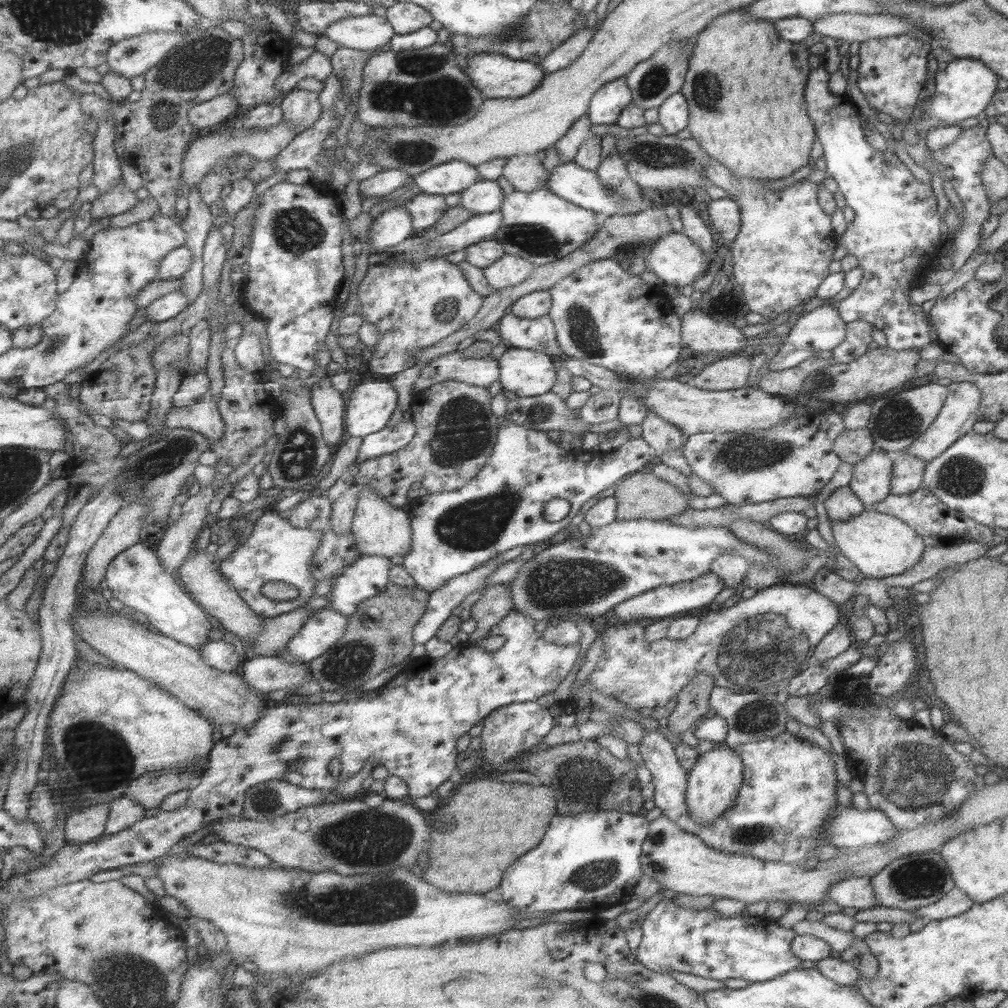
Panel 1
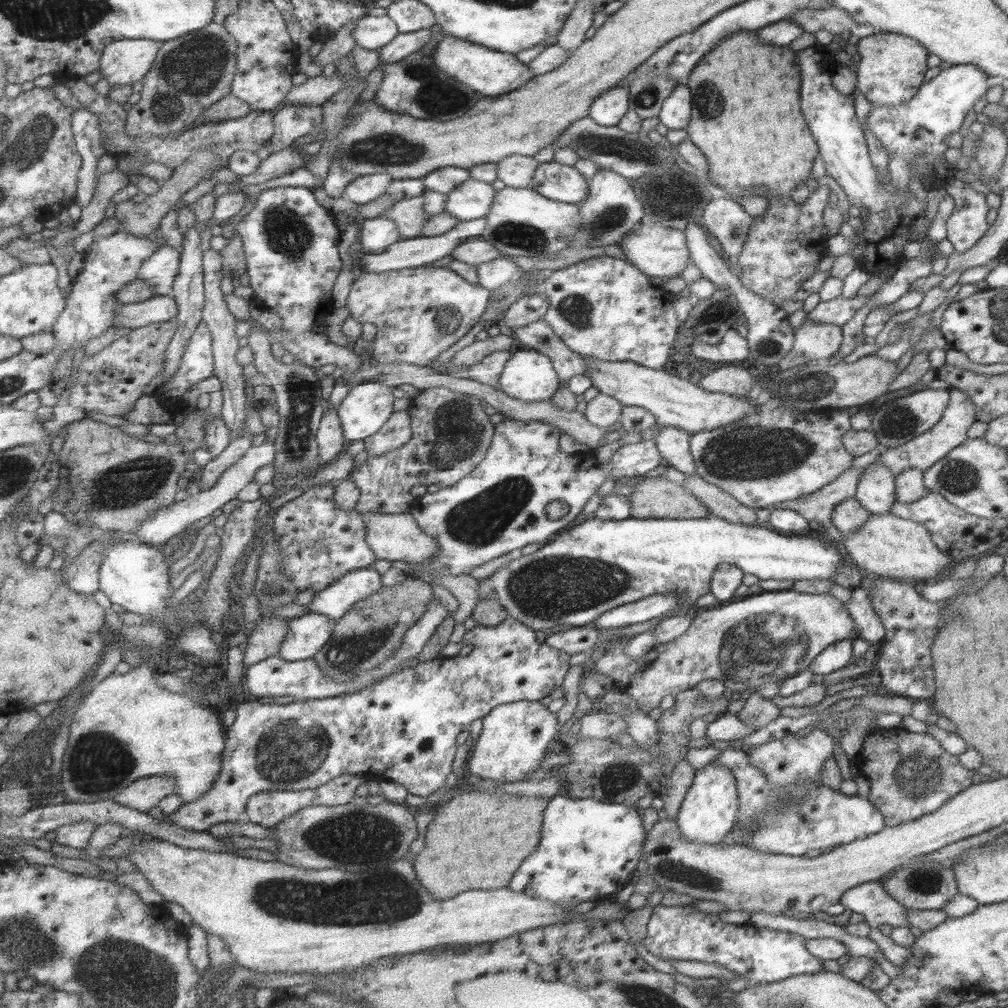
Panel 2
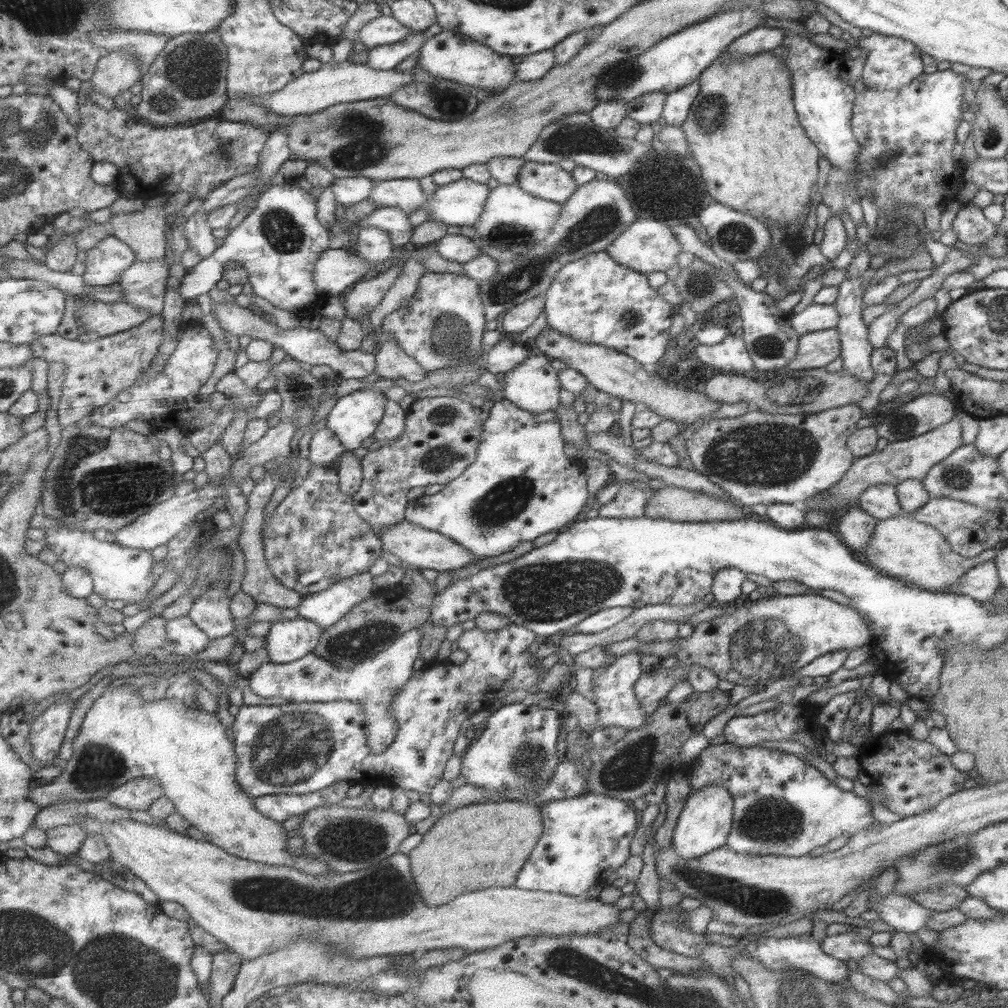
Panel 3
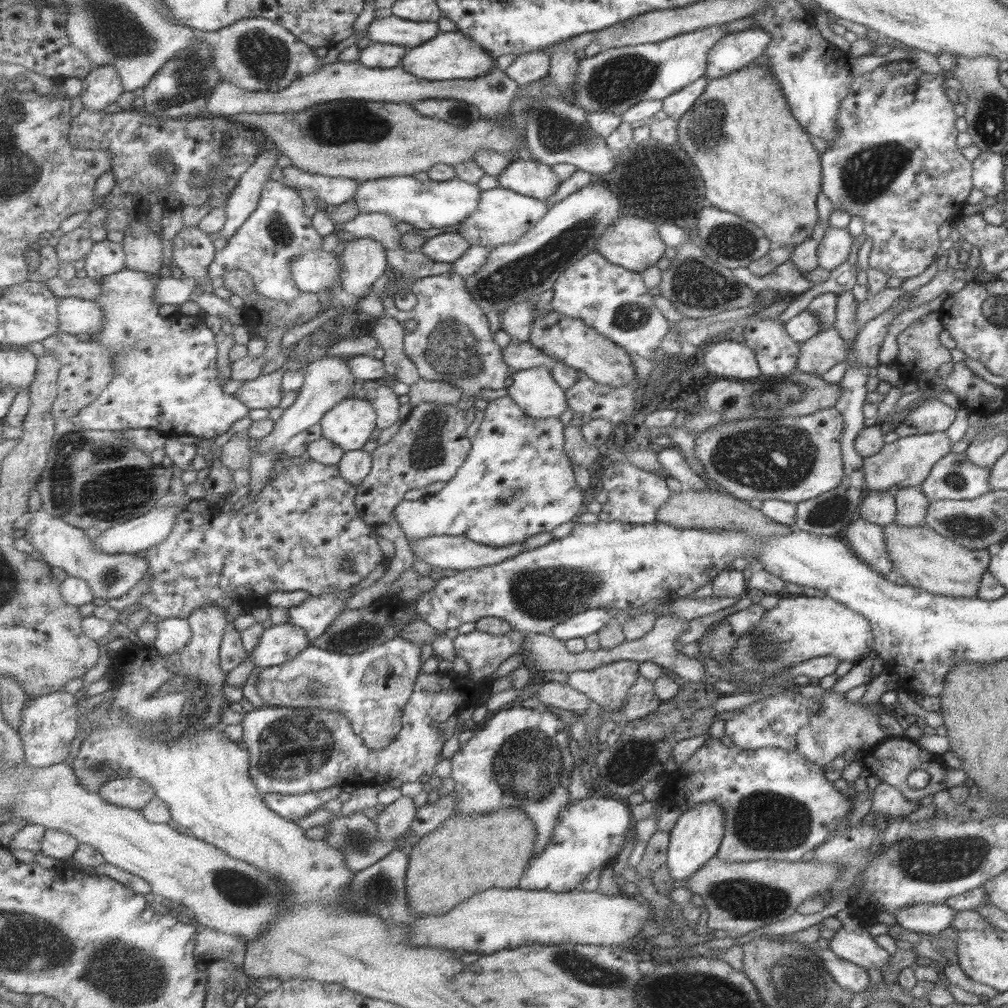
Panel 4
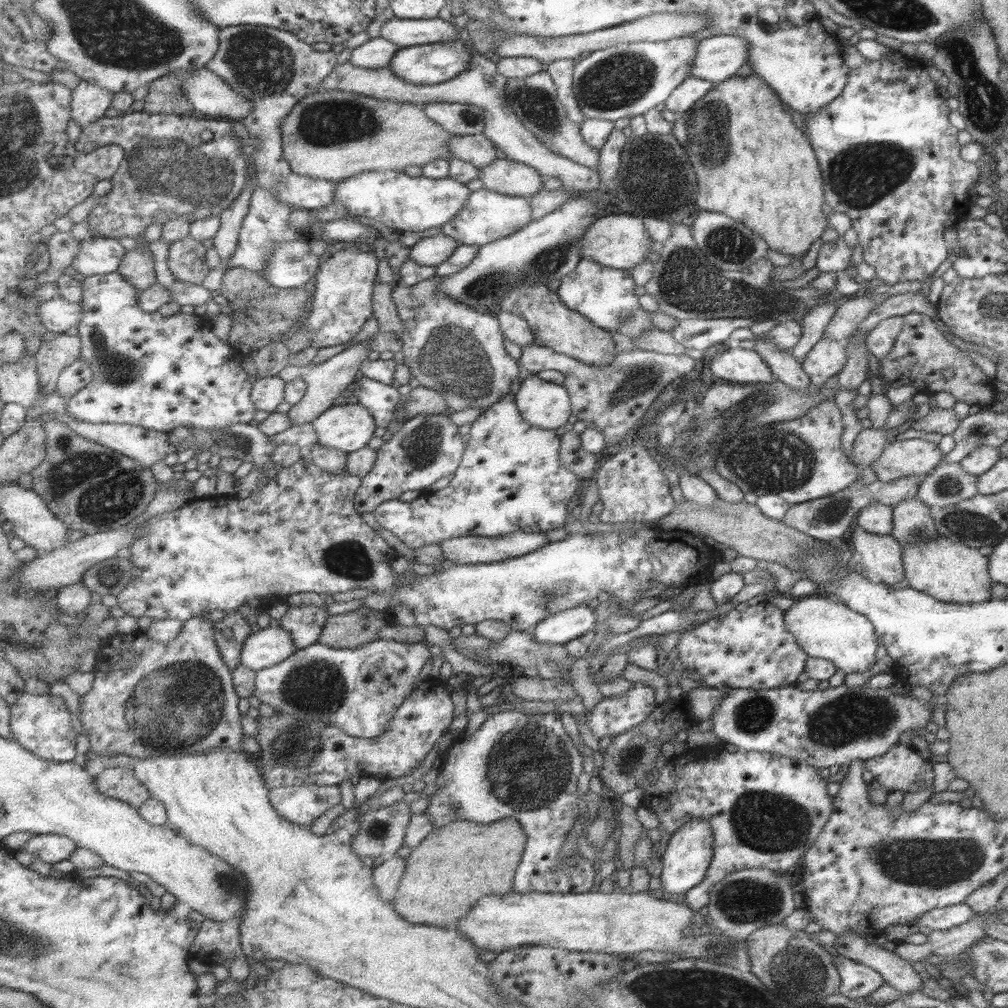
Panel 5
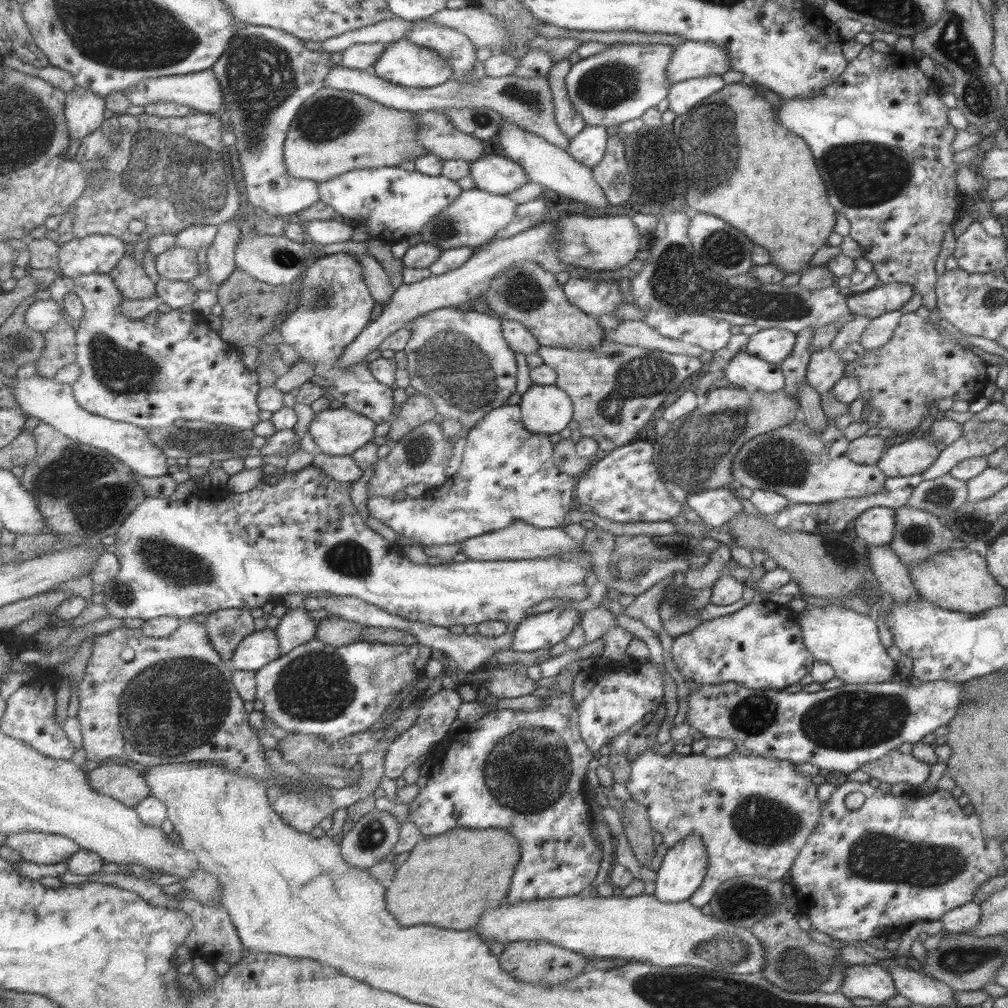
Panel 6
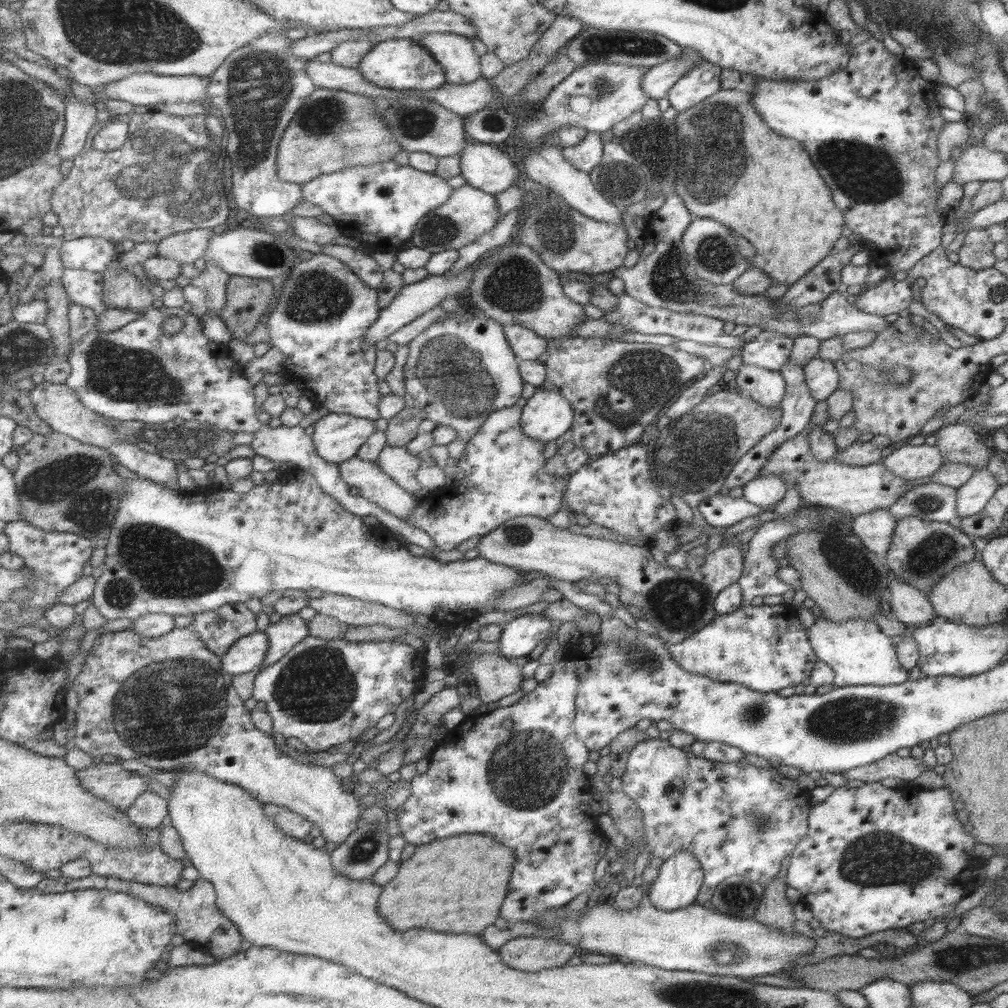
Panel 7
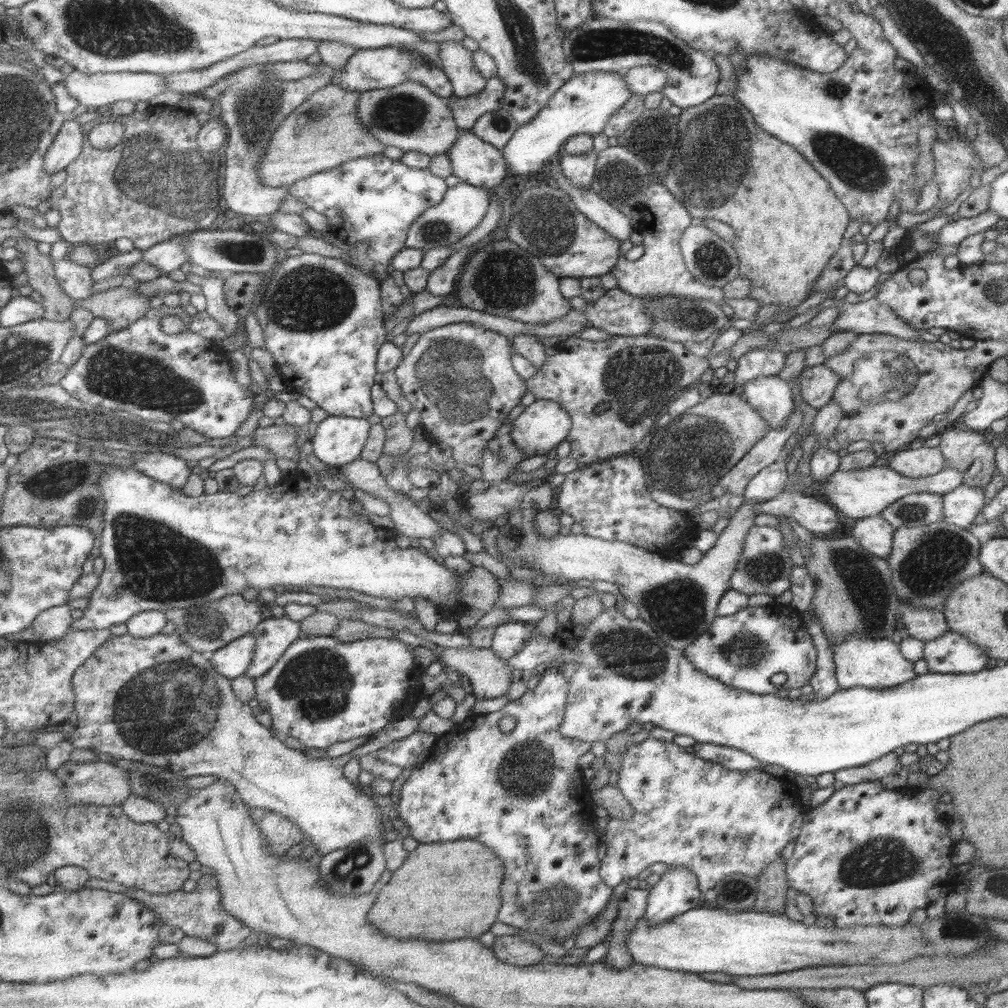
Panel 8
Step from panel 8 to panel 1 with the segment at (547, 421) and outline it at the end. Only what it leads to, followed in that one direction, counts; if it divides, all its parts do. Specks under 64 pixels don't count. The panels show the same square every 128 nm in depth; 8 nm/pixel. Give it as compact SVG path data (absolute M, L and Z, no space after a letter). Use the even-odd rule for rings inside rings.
M508 346L499 362L502 387L519 397L547 394L557 382L557 365L549 354Z

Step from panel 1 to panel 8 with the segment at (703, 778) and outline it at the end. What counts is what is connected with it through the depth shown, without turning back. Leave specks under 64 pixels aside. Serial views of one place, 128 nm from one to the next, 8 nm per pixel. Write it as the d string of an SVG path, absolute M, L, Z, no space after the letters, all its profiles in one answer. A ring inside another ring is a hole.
M667 865L667 870L663 872L659 880L648 889L648 904L644 912L645 920L647 924L663 924L663 922L669 922L671 918L687 912L695 908L697 904L702 902L701 891L698 889L697 876L685 868L685 866L672 866Z

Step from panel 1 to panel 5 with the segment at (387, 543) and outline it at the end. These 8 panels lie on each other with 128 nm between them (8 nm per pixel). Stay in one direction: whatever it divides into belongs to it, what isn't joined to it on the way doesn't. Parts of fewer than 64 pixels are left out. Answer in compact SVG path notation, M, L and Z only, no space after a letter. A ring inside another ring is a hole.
M517 531L499 537L477 535L449 538L441 542L445 559L459 564L492 563L531 554L547 546L551 540L545 531Z

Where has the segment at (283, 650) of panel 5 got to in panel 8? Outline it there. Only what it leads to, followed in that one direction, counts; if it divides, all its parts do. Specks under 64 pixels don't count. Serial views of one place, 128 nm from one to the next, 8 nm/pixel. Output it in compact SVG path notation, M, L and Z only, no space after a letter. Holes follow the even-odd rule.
M247 634L217 650L211 662L216 666L217 673L223 677L231 680L240 678L247 673L249 665L253 664L255 649L257 649L257 636Z

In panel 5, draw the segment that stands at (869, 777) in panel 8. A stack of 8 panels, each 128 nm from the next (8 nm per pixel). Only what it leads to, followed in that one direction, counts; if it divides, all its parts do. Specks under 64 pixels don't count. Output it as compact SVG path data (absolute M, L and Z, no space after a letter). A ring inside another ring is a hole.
M895 744L886 754L864 762L874 783L889 791L919 792L933 784L931 763L920 758L910 745Z

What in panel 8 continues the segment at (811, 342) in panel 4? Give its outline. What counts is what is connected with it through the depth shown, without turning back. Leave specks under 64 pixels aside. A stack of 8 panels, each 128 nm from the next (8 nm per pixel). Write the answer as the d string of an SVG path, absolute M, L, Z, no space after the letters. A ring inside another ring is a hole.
M823 363L805 367L799 374L799 389L802 399L815 409L832 399L839 376Z

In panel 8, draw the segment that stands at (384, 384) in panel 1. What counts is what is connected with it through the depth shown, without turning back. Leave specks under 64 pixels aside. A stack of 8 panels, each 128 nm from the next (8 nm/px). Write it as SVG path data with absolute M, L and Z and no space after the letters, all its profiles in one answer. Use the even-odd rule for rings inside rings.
M329 415L318 423L311 438L312 453L329 467L355 462L362 457L373 425L366 418Z

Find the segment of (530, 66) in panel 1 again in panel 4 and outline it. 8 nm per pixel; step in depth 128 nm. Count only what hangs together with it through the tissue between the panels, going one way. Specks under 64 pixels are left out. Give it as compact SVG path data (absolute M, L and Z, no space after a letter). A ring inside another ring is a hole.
M459 30L442 32L421 46L409 48L401 65L418 78L433 81L479 78L497 67L495 56L491 56L484 46Z

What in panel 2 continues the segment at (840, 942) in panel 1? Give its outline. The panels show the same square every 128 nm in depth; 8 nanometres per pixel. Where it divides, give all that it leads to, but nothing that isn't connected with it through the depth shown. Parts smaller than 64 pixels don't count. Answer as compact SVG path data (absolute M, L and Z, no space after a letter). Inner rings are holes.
M753 912L747 920L755 928L769 928L769 930L779 930L790 932L806 939L811 938L833 938L847 947L847 954L851 957L867 956L873 959L877 966L893 978L900 973L900 968L889 963L883 953L879 951L877 944L868 937L853 937L845 932L845 928L837 923L824 920L816 920L809 917L806 919L796 919L785 915L765 914L763 912Z

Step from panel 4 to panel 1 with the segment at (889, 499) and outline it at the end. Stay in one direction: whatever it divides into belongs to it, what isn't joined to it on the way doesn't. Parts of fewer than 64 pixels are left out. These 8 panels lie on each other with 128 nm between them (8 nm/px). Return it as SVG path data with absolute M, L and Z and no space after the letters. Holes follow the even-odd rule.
M874 447L852 467L848 488L865 508L877 504L890 493L893 455Z

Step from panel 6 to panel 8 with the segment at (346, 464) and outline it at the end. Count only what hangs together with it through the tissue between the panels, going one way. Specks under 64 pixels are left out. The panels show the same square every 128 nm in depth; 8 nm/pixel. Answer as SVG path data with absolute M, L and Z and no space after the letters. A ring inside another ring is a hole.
M363 457L357 458L355 462L350 462L348 465L339 468L345 475L345 478L355 487L361 491L365 491L373 497L380 498L387 502L389 506L389 516L394 522L394 531L401 532L409 538L437 538L441 534L441 523L433 520L429 514L425 514L423 510L417 508L413 500L406 499L406 494L396 492L389 488L387 480L389 476L381 472L381 468L376 462L367 460Z

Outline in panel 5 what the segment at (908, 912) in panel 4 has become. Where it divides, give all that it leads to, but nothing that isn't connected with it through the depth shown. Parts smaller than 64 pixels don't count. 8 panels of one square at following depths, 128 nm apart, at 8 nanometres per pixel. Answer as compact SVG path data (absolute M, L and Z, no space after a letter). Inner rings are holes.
M961 903L923 912L919 918L911 920L910 924L918 927L927 926L931 930L945 930L967 922L973 917L973 914L969 906Z

